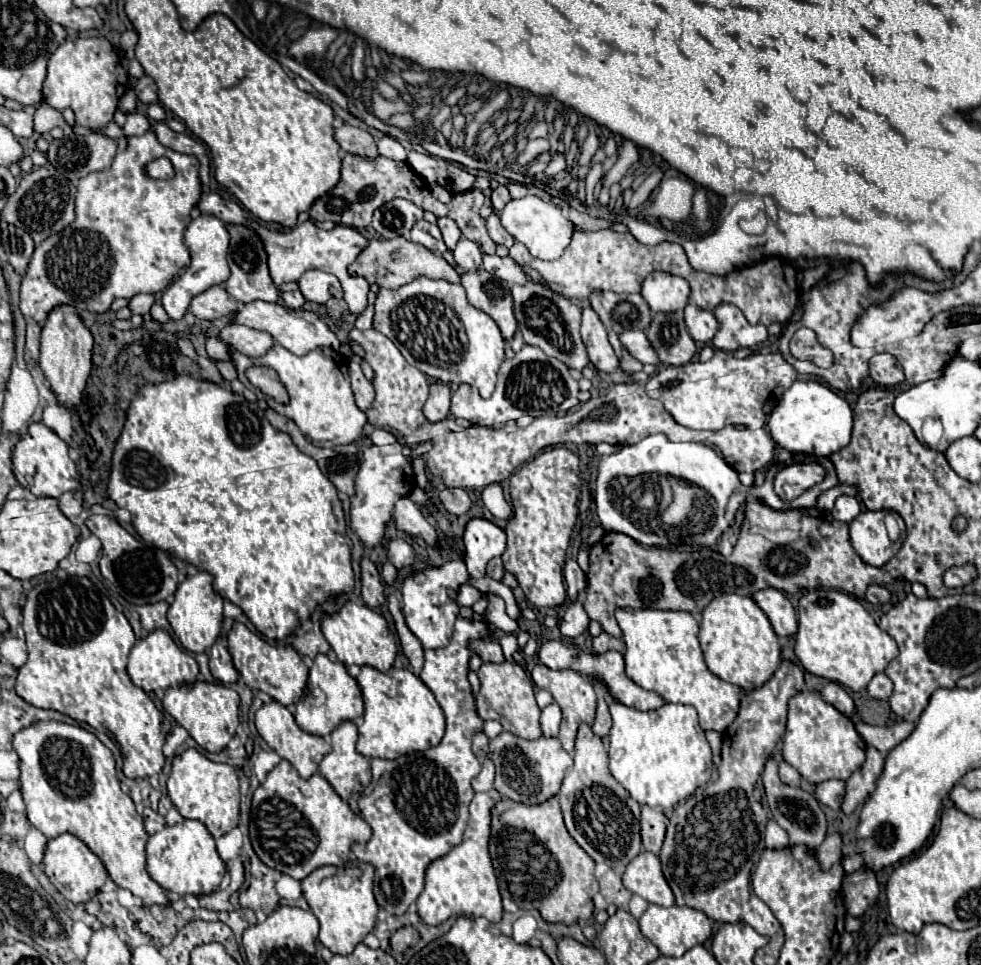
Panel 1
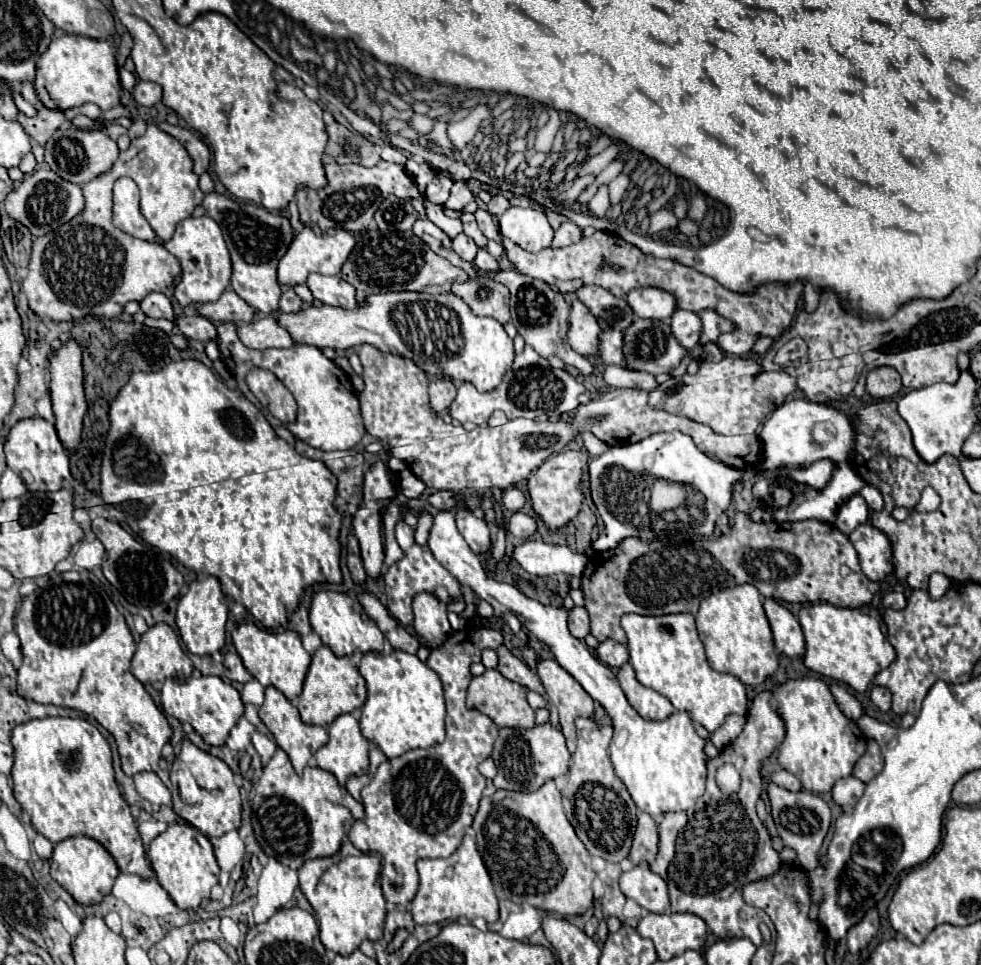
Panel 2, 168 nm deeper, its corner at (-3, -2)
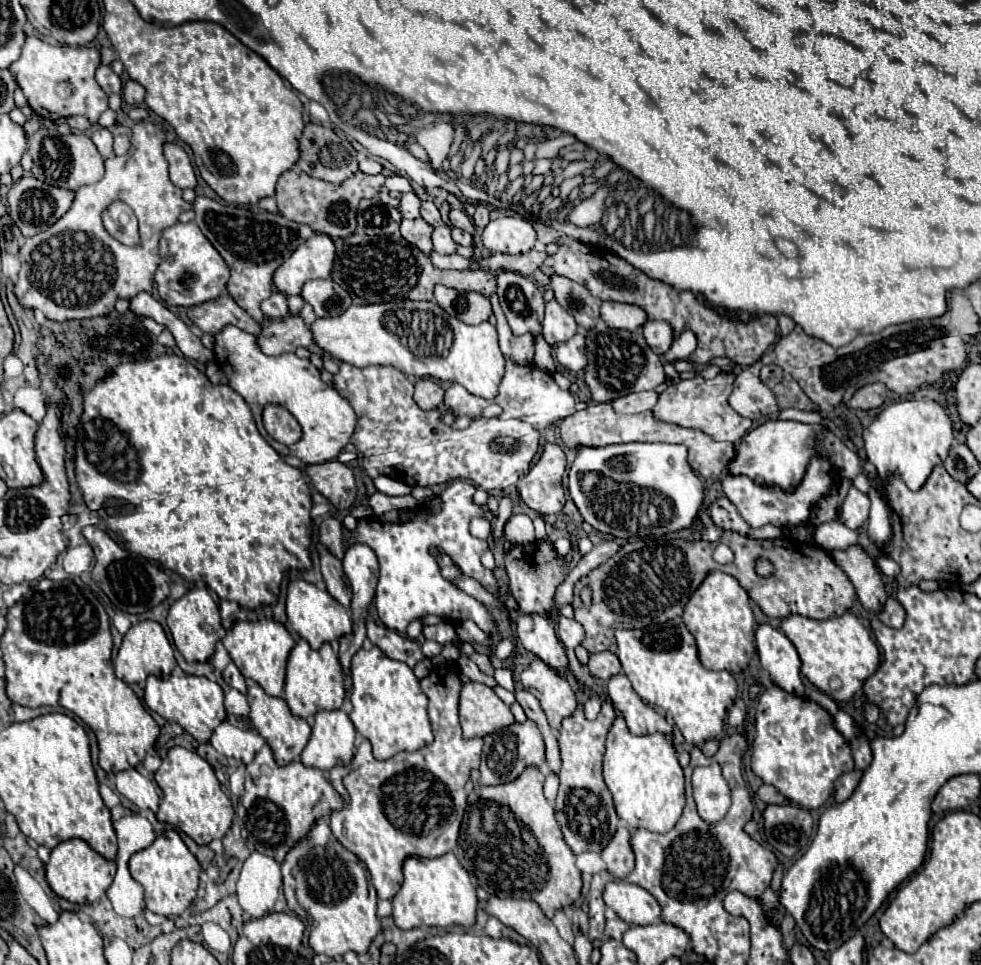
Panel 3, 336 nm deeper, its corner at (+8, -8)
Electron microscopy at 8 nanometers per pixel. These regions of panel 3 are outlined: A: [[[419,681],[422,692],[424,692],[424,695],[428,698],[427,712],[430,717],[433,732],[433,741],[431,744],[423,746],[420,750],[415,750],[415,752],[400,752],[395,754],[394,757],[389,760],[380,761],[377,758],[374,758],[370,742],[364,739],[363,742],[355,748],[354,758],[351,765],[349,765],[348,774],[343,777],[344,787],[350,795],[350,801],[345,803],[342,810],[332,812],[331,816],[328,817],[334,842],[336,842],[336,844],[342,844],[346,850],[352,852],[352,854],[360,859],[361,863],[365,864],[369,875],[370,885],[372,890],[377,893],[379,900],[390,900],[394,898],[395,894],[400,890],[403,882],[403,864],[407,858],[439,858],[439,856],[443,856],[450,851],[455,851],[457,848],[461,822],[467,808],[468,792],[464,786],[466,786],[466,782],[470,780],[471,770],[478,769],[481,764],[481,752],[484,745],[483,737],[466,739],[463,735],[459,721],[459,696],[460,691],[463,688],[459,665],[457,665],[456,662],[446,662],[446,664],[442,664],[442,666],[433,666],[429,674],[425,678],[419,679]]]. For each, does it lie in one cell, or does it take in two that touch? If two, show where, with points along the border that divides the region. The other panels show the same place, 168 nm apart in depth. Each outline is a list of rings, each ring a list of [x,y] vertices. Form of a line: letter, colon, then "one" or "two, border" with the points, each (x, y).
A: one

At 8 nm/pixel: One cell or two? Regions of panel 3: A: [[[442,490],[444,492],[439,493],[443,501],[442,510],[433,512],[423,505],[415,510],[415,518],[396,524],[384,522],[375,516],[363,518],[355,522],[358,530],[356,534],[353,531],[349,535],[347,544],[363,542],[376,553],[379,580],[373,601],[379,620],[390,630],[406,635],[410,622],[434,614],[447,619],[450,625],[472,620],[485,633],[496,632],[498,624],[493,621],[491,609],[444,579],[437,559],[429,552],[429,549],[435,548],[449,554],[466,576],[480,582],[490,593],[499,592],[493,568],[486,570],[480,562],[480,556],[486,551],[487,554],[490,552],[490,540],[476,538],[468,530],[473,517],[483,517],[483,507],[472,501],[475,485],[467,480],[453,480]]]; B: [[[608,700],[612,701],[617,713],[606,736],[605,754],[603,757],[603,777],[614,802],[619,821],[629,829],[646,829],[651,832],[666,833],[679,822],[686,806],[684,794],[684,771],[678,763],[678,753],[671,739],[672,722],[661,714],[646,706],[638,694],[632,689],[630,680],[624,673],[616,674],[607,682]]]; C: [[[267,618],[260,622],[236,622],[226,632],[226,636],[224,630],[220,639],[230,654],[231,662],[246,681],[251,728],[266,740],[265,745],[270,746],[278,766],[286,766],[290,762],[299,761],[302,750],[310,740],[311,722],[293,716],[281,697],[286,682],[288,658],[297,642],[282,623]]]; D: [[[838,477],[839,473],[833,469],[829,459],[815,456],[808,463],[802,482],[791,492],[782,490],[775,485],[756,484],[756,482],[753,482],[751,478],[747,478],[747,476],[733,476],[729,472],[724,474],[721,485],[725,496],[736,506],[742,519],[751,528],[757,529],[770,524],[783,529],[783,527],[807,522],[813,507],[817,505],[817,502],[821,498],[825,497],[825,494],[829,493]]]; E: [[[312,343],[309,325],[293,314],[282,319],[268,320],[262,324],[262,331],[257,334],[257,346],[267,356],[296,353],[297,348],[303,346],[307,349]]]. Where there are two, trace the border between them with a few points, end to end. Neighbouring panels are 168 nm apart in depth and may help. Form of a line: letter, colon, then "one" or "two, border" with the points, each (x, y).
A: one
B: two, border (617, 713), (623, 718), (631, 733), (646, 734), (660, 731), (670, 737)
C: two, border (245, 679), (253, 679), (267, 693), (280, 697)
D: one
E: one

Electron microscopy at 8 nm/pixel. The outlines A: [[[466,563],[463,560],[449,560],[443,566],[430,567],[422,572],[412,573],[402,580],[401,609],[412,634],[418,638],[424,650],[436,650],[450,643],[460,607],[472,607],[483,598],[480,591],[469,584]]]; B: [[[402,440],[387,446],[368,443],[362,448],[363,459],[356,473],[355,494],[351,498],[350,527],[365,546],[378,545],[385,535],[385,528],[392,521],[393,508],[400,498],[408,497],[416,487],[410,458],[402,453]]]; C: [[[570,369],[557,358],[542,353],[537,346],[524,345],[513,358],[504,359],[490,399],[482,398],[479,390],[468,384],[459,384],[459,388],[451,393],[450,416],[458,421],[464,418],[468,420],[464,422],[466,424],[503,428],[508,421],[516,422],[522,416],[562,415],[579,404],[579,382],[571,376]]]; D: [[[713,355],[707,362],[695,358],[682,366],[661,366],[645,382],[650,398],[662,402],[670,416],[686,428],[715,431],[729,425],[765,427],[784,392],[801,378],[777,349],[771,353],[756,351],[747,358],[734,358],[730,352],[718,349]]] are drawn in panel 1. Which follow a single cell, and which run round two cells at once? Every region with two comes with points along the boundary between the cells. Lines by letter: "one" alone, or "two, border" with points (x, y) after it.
A: two, border (468, 582), (466, 581), (455, 593), (455, 600), (460, 606)
B: one
C: one
D: one

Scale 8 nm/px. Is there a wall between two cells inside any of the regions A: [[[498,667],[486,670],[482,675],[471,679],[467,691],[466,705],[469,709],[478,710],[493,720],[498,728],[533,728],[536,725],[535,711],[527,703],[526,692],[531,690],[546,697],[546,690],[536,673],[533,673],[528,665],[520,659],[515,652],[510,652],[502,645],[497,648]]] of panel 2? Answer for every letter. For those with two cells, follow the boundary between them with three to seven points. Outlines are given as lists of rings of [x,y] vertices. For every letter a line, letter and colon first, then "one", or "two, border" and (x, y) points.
A: two, border (495, 669), (508, 679), (518, 683), (526, 691)

